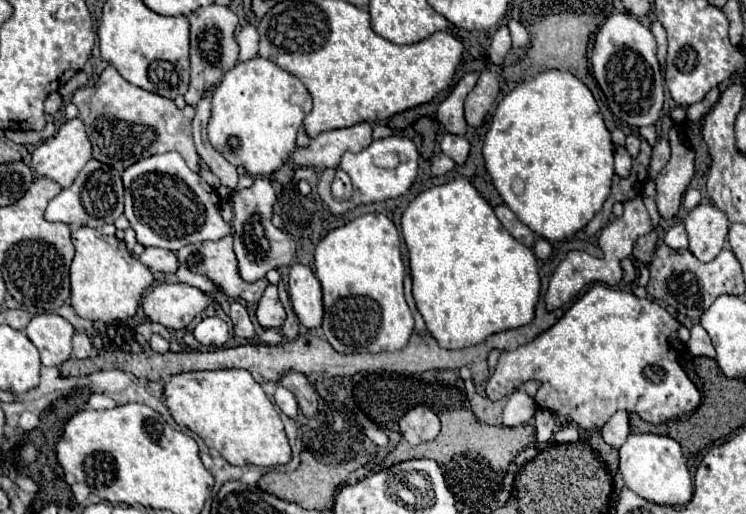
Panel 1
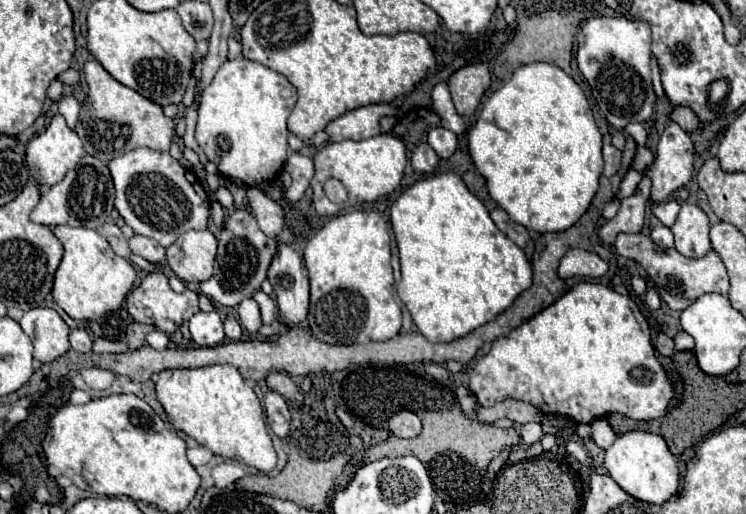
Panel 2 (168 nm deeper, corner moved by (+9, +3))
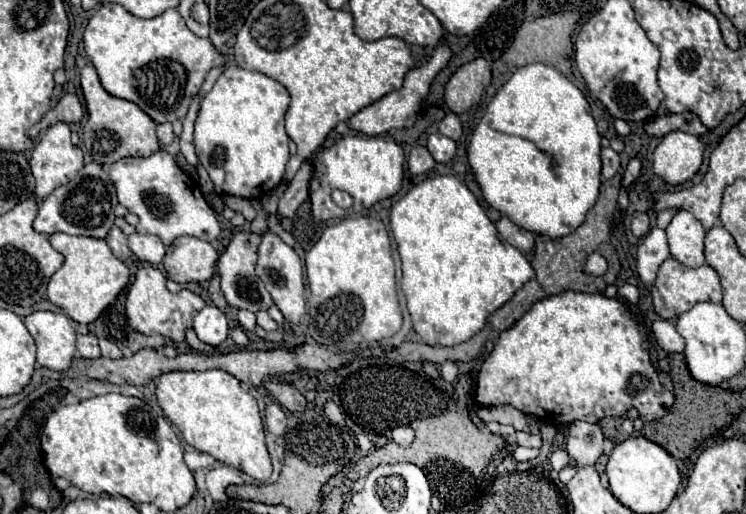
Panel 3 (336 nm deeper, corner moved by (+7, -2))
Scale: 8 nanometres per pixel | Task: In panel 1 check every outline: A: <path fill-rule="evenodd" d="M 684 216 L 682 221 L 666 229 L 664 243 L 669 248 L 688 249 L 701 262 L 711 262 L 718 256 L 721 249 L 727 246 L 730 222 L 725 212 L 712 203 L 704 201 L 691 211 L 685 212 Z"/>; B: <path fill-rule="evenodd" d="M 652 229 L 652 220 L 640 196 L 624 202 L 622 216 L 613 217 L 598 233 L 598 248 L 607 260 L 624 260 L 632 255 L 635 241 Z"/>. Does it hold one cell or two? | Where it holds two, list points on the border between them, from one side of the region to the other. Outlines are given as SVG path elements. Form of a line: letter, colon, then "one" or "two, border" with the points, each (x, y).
A: two, border (682, 220), (687, 235), (688, 248)
B: one

